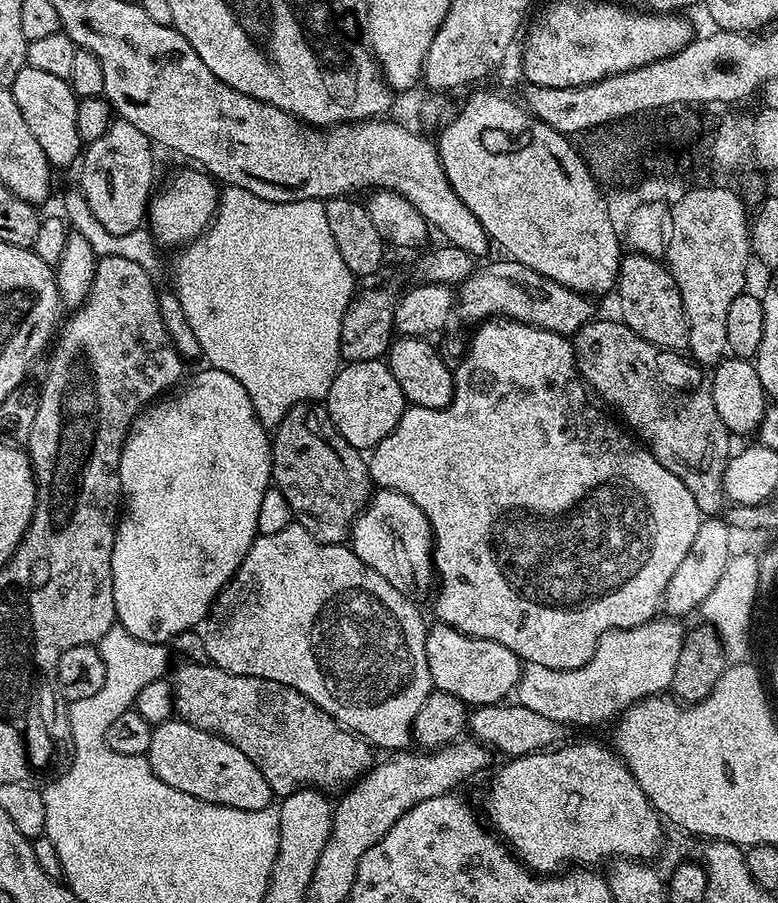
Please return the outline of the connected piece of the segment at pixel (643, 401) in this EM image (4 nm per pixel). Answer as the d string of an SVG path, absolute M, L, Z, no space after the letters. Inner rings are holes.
M616 318L587 320L574 334L572 348L576 352L576 369L580 371L589 389L595 395L597 392L609 404L607 407L623 421L627 431L652 452L654 458L658 458L658 462L662 462L662 466L666 466L666 470L674 474L674 478L682 478L682 482L686 482L701 513L719 513L726 504L724 471L728 469L730 453L733 451L733 437L722 418L718 418L718 410L714 410L714 394L705 369L691 359L683 360L679 351L665 350L646 338L639 337Z

